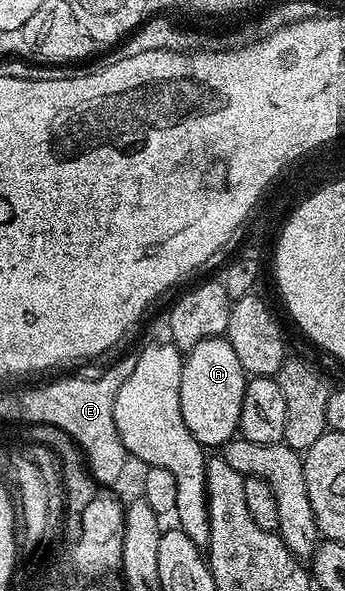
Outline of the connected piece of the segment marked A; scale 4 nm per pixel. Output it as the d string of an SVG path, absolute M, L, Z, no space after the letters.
M223 336L197 342L183 357L181 370L181 418L189 426L189 434L197 438L204 449L218 449L239 432L241 402L249 377L233 346Z

